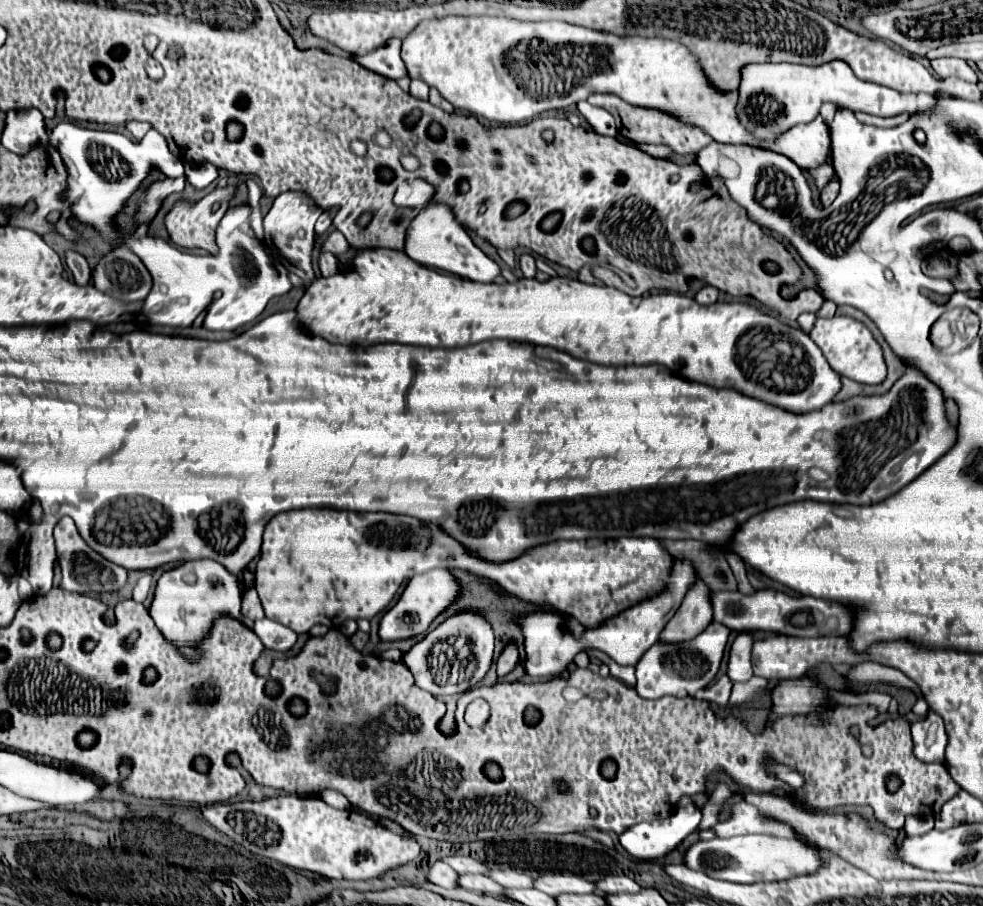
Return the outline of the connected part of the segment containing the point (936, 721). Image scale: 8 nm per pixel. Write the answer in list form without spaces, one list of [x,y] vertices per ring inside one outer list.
[[[929,711],[929,715],[924,720],[912,723],[911,736],[915,745],[913,751],[917,759],[925,763],[935,763],[935,761],[943,763],[947,735],[945,735],[943,721],[937,713]]]

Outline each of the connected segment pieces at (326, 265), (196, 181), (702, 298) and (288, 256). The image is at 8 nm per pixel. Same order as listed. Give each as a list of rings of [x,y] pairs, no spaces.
[[[323,253],[323,255],[321,255],[321,275],[323,275],[323,277],[331,277],[331,275],[335,275],[337,271],[339,271],[337,259],[335,259],[331,253]]]
[[[185,163],[185,175],[187,175],[187,181],[197,189],[205,189],[209,187],[215,179],[217,179],[217,169],[211,165],[211,163],[205,163],[205,165],[195,165],[195,163]]]
[[[703,287],[699,293],[697,293],[697,297],[695,297],[695,301],[699,303],[699,305],[713,305],[715,301],[717,301],[717,295],[719,295],[719,291],[715,289],[715,287]]]
[[[287,191],[275,199],[271,211],[263,219],[265,243],[271,249],[279,251],[279,255],[287,261],[287,269],[297,277],[301,277],[305,283],[315,279],[311,259],[313,259],[313,245],[315,245],[315,221],[319,219],[321,213],[323,211],[315,205],[315,201],[309,195],[301,191]]]

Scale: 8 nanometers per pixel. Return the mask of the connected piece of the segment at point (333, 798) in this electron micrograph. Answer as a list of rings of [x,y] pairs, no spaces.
[[[331,789],[323,790],[318,793],[318,796],[324,802],[337,809],[345,810],[351,809],[352,807],[347,798],[335,790]]]

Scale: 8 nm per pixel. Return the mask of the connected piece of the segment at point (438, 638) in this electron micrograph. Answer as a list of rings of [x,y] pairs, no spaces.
[[[463,611],[445,619],[429,631],[425,639],[415,643],[403,655],[403,663],[413,673],[415,685],[423,691],[429,691],[431,695],[455,695],[465,693],[485,677],[493,659],[493,645],[495,635],[491,623],[477,613]]]

